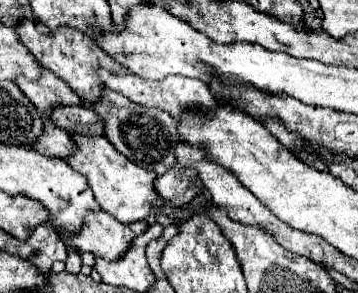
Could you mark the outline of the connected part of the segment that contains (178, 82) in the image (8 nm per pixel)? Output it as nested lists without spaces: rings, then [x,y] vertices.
[[[100,67],[98,69],[98,77],[100,77],[102,83],[106,83],[108,89],[120,91],[122,95],[126,95],[134,103],[148,105],[148,107],[160,107],[160,109],[168,111],[174,119],[180,119],[182,113],[188,107],[214,109],[218,105],[216,99],[210,95],[206,83],[200,83],[200,79],[190,79],[190,77],[184,77],[184,75],[168,75],[162,81],[146,81],[146,79],[134,75],[134,73],[118,73],[118,75],[112,75],[110,71],[106,71],[106,69]]]

